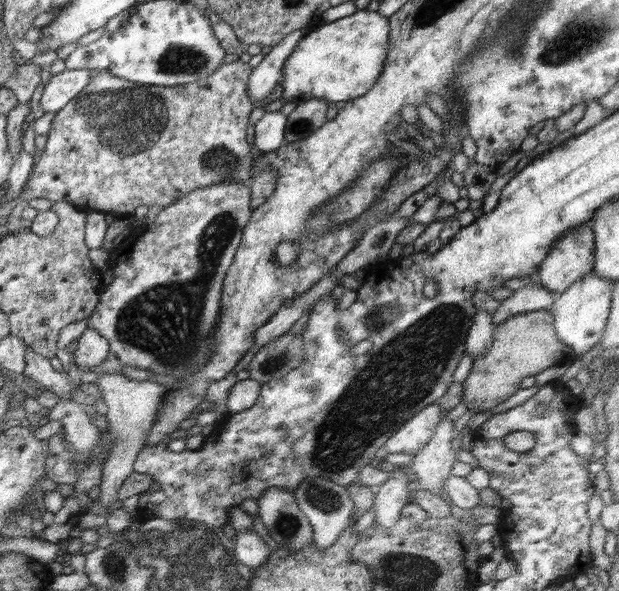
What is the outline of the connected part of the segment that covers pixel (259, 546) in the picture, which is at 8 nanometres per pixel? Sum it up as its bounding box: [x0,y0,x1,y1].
[233,529,272,570]

